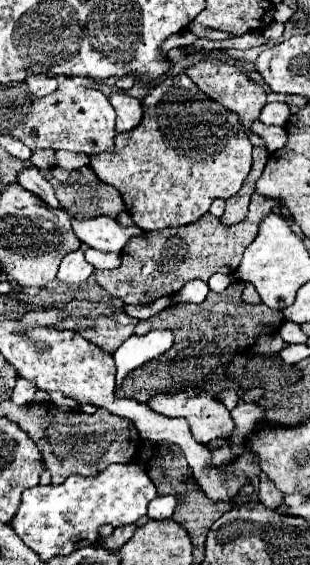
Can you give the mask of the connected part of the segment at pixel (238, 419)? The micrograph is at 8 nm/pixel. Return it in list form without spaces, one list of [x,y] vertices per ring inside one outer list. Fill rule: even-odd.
[[[240,401],[232,409],[232,419],[236,423],[236,431],[234,431],[234,439],[230,439],[230,441],[232,443],[244,443],[246,433],[250,433],[254,429],[254,425],[264,419],[264,411],[256,403]]]

